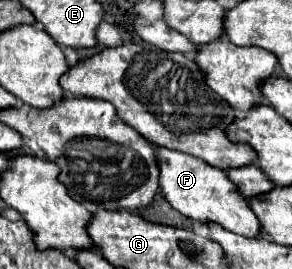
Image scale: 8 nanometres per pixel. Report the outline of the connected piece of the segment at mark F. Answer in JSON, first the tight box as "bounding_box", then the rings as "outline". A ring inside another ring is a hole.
{"bounding_box":[156,146,262,238],"outline":[[[156,146],[158,162],[160,162],[160,188],[164,198],[176,208],[180,214],[200,222],[200,224],[220,224],[222,228],[246,236],[246,238],[258,238],[262,232],[260,220],[252,212],[250,204],[246,202],[240,192],[236,192],[236,186],[228,180],[228,174],[220,168],[212,168],[210,164],[204,164],[204,160],[188,156],[184,152],[168,150]]]}

